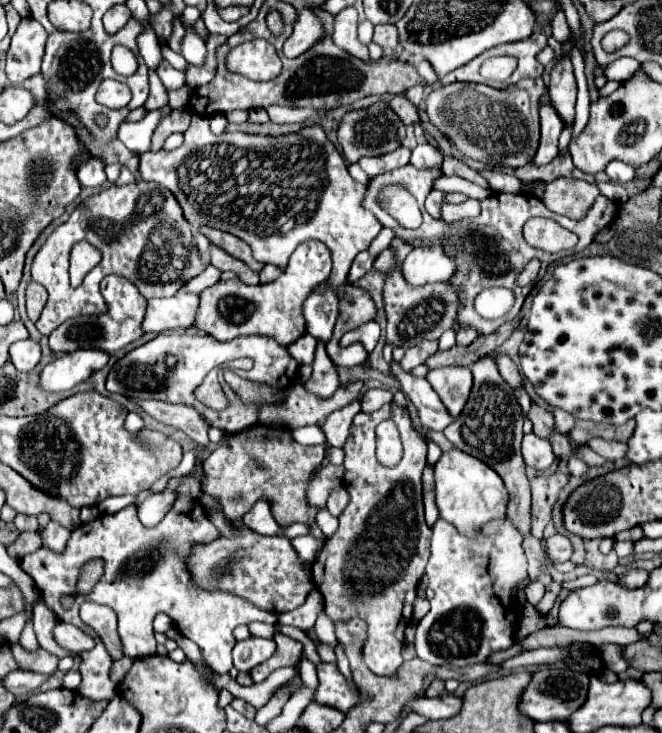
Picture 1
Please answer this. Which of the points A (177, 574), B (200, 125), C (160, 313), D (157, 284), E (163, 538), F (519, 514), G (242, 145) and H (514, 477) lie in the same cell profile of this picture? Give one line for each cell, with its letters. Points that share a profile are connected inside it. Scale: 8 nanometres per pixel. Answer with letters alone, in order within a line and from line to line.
A E
B G
C
D
F H

